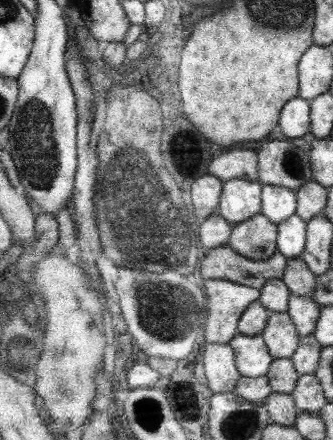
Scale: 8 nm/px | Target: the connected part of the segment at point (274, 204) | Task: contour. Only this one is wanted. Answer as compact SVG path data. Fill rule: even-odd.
M263 185L263 209L260 211L268 216L273 223L281 223L296 213L299 200L296 190L274 185Z

